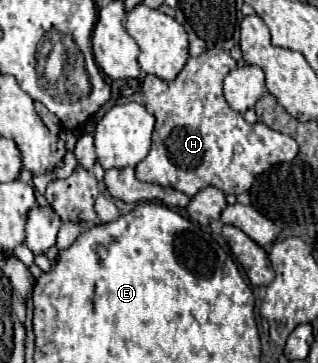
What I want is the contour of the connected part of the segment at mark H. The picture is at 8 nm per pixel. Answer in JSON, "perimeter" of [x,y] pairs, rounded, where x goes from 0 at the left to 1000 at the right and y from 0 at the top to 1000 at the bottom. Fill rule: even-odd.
{"perimeter":[[[657,135],[632,146],[626,157],[594,157],[575,196],[544,223],[513,223],[487,207],[456,212],[443,251],[456,267],[462,306],[475,306],[487,322],[487,361],[481,361],[481,399],[462,438],[450,438],[450,449],[425,460],[431,493],[462,504],[494,504],[513,515],[544,515],[594,543],[607,543],[638,515],[682,515],[708,537],[720,532],[752,537],[783,526],[802,488],[827,477],[833,466],[846,466],[852,455],[921,444],[921,433],[934,427],[928,383],[915,383],[909,372],[871,366],[827,339],[783,344],[764,328],[764,317],[714,295],[714,278],[701,267],[701,218],[739,185],[745,185],[745,168],[714,140]]]}

